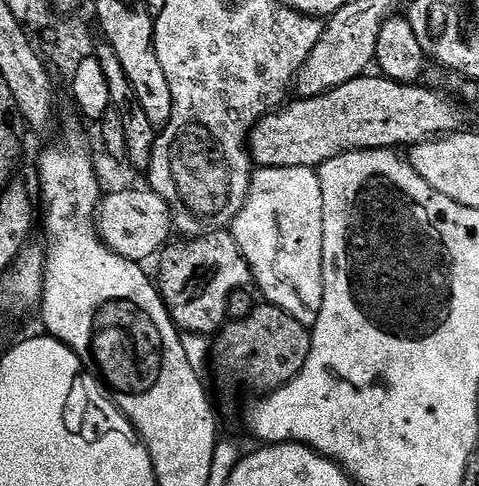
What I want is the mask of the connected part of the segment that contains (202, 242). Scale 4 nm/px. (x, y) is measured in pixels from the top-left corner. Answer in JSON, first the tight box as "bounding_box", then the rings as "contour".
{"bounding_box":[157,231,252,335],"contour":[[[212,231],[203,233],[199,237],[177,241],[168,244],[158,258],[158,261],[160,260],[159,277],[157,276],[158,291],[163,296],[163,302],[167,304],[167,310],[171,312],[171,318],[175,320],[180,330],[200,335],[218,334],[228,320],[227,304],[232,293],[236,293],[238,289],[247,289],[252,284],[251,268],[247,266],[247,260],[241,255],[229,231]]]}

